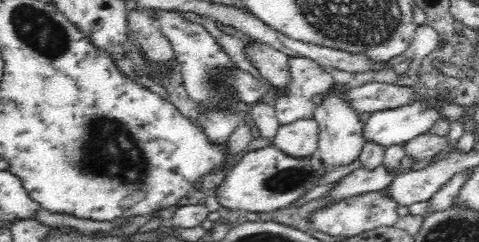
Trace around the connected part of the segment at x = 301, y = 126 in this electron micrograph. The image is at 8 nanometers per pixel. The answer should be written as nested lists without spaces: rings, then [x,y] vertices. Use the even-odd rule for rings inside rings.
[[[303,116],[288,124],[280,124],[273,137],[277,148],[295,156],[308,156],[319,150],[321,126],[315,116]]]

